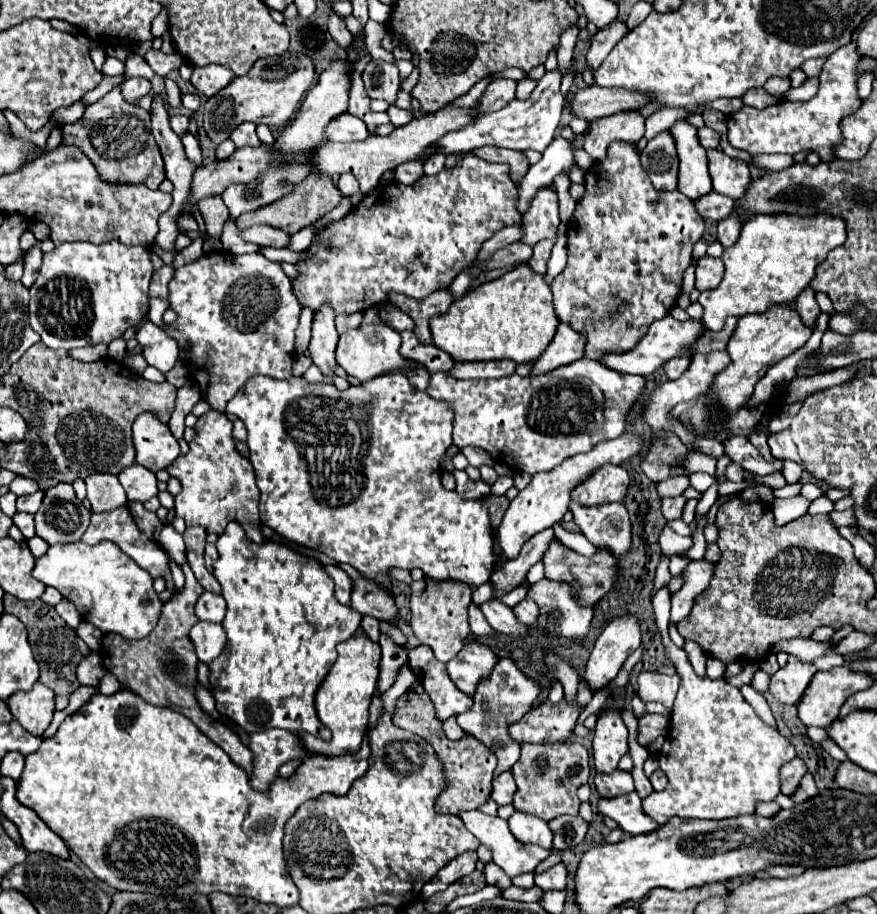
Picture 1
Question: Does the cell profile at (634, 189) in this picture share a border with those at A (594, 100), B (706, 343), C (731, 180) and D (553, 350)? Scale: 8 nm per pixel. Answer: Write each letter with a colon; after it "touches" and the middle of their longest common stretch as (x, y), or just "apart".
A: apart
B: apart
C: apart
D: touches (577, 332)

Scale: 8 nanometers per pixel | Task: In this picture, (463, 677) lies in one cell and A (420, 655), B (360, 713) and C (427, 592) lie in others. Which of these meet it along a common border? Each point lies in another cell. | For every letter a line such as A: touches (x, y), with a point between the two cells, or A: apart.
A: touches (455, 683)
B: apart
C: touches (456, 654)

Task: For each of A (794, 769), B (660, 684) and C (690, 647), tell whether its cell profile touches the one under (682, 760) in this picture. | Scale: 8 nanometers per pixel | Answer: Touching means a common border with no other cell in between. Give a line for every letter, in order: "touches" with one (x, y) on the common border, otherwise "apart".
A: touches (780, 770)
B: touches (677, 689)
C: touches (691, 664)

